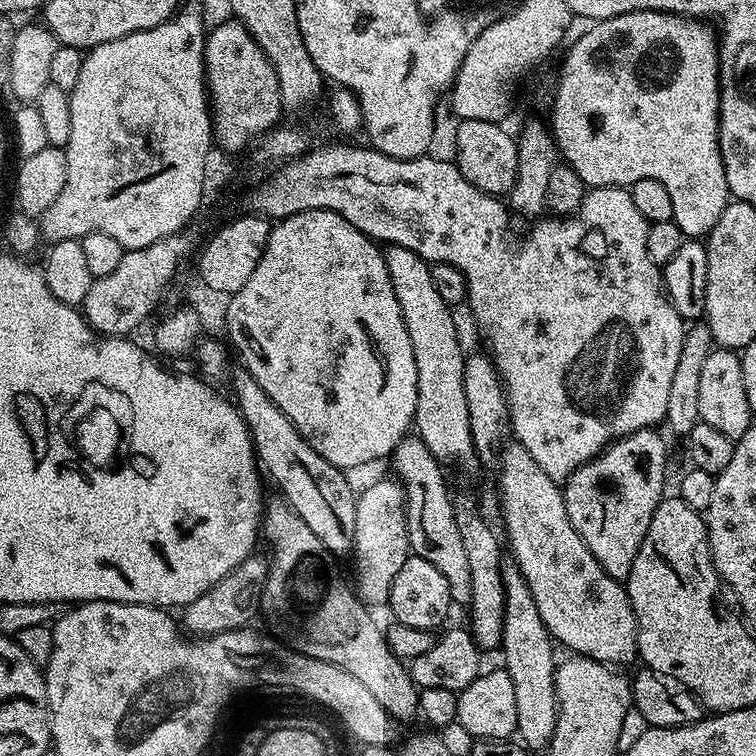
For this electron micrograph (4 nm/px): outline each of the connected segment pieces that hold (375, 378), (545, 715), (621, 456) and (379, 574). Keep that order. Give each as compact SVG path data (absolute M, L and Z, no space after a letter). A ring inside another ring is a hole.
M307 208L307 210L305 210L305 211L304 211L304 212L299 212L299 213L298 213L298 214L294 214L294 215L293 215L293 216L288 216L288 217L286 217L286 219L285 219L285 220L278 220L278 221L275 221L275 223L273 223L273 224L272 224L272 233L270 233L270 235L268 235L268 241L267 241L267 242L266 242L266 250L265 250L265 251L264 251L264 253L263 253L263 254L262 254L262 258L261 258L261 259L260 259L260 261L259 261L259 262L258 262L258 266L257 266L257 267L256 267L256 269L255 269L255 270L254 270L254 274L250 274L250 278L249 278L249 280L247 280L247 282L246 282L246 286L242 286L242 290L238 290L238 291L237 291L237 292L234 292L234 293L231 293L231 295L229 295L229 296L228 296L228 297L227 297L227 300L228 300L228 309L226 309L226 310L225 310L225 312L224 312L224 324L225 324L225 326L226 326L226 327L228 327L228 336L229 336L229 338L230 338L230 339L232 339L232 344L233 344L233 345L232 345L232 344L231 344L231 347L232 347L232 348L233 348L233 349L234 349L234 352L235 352L235 348L234 348L234 347L236 347L236 352L237 352L237 354L238 354L238 355L240 355L240 361L239 361L239 363L240 363L240 364L241 364L241 365L242 365L242 367L244 367L244 368L245 368L245 369L246 369L246 370L247 370L247 371L248 371L248 373L249 373L249 374L250 374L250 375L251 375L251 376L252 376L252 377L253 377L253 378L254 378L254 382L258 382L258 386L262 386L262 390L266 390L266 394L270 394L270 398L271 398L271 399L272 399L272 401L273 401L273 402L274 402L274 406L278 406L278 410L282 410L282 414L286 414L286 418L290 418L290 422L294 422L294 426L295 426L295 427L296 427L296 429L297 429L297 430L298 430L298 434L302 434L302 438L306 438L306 442L310 442L310 446L314 446L314 450L318 450L318 454L322 454L322 458L326 458L326 462L330 462L330 463L331 463L331 464L333 464L333 466L335 466L335 467L336 467L336 468L338 468L338 469L341 469L341 470L349 470L349 469L348 469L348 468L360 468L360 467L362 467L362 466L363 466L363 464L372 464L372 463L374 463L374 462L375 462L375 460L380 460L380 459L382 459L382 458L383 458L383 456L384 456L384 459L385 459L385 458L388 458L388 457L391 457L391 455L392 455L392 452L393 452L393 450L395 450L395 449L396 449L396 448L397 448L397 446L399 446L399 444L400 444L400 443L402 443L402 441L404 441L404 438L405 438L405 436L407 436L407 435L409 435L409 432L410 432L410 429L411 429L411 428L412 428L412 427L413 427L413 424L414 424L414 421L415 421L415 418L416 418L416 403L417 403L417 402L418 402L418 366L414 366L414 346L410 346L410 334L406 334L406 322L405 322L405 321L404 321L404 319L403 319L403 318L402 318L402 306L398 306L398 294L394 294L394 286L393 286L393 285L392 285L392 283L391 283L391 282L390 282L390 274L389 274L389 273L388 273L388 267L387 267L387 266L386 266L386 262L385 262L385 261L384 261L384 252L383 252L383 251L382 251L382 248L381 248L381 245L380 245L380 244L379 244L379 243L377 243L377 241L375 241L375 240L371 240L371 239L370 239L370 238L369 238L369 237L368 237L368 236L367 236L367 235L366 235L366 234L362 234L362 230L358 230L358 229L357 229L357 228L355 228L355 227L354 227L354 226L350 226L350 222L346 222L346 218L342 218L342 214L338 214L338 213L337 213L337 212L331 212L331 211L330 211L330 210L314 210L314 209L313 209L313 208Z
M512 558L505 559L500 565L500 573L504 579L506 594L502 668L510 674L510 682L514 682L514 698L518 705L516 731L519 739L525 748L540 754L548 748L555 732L557 713L555 674L558 665L555 650L557 649L554 647L552 636L542 622L542 614L538 614L534 594L530 592L530 586L519 565Z
M644 428L633 436L625 436L623 440L609 444L592 460L587 460L578 470L570 473L562 484L570 526L578 530L590 554L598 558L598 566L602 566L610 578L621 582L627 581L630 566L634 566L634 558L638 558L638 550L650 530L650 518L654 518L654 510L666 495L664 471L668 468L668 448L658 433L656 428Z
M376 480L373 484L366 485L364 492L362 488L356 497L354 522L354 546L350 561L356 567L355 591L365 605L387 605L390 586L394 586L394 578L398 570L402 570L402 562L406 562L410 554L404 488L399 480Z

